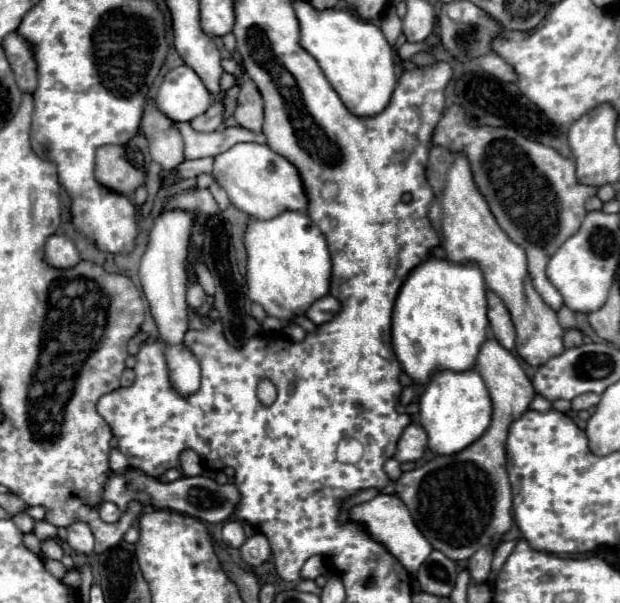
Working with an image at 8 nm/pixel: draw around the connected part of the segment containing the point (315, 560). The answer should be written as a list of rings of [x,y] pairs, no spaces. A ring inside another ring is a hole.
[[[312,557],[304,563],[302,567],[302,579],[316,579],[320,575],[320,567],[324,565],[324,559],[322,557]]]

